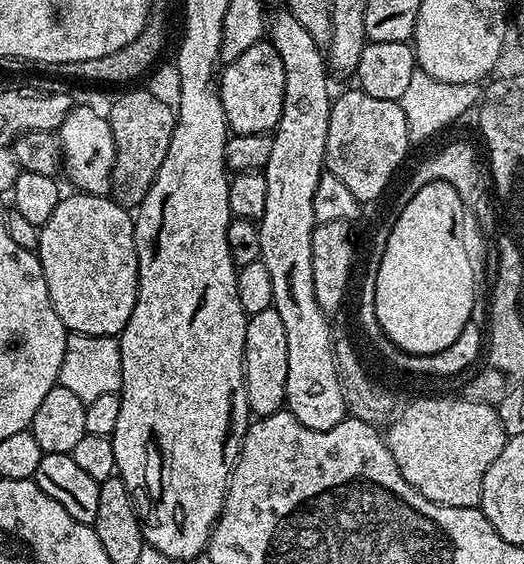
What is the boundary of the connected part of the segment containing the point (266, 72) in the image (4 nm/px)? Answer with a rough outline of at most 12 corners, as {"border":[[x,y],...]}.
{"border":[[256,42],[219,78],[233,134],[267,134],[283,112],[279,52]]}

